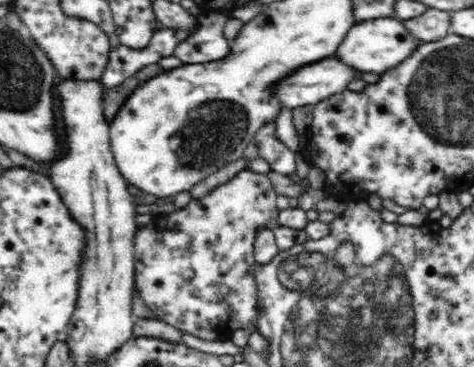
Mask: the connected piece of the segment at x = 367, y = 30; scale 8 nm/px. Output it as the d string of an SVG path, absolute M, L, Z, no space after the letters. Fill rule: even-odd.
M378 17L354 24L336 50L335 57L342 63L364 73L383 74L386 70L402 63L418 47L412 45L412 36L406 31L399 18Z

